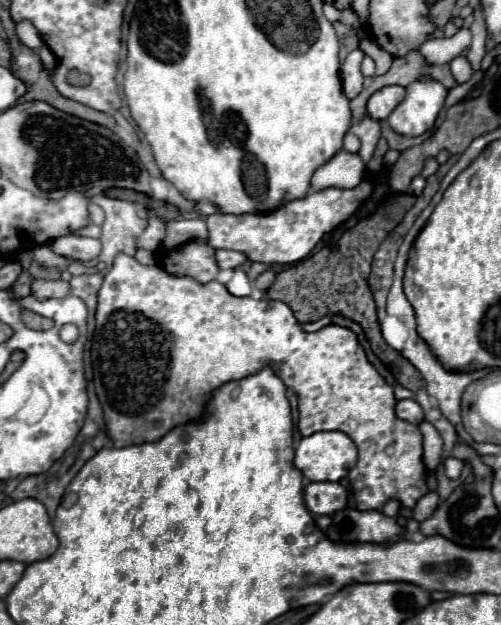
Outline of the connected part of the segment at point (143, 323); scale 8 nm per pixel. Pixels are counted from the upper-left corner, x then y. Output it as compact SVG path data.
M119 253L113 261L111 271L105 275L103 279L103 287L101 287L101 299L97 303L97 329L95 329L95 337L93 337L93 347L91 347L91 357L93 357L93 371L95 371L95 391L97 397L103 405L103 413L105 413L105 423L107 423L107 433L113 439L113 443L117 447L127 447L127 445L137 445L143 441L159 441L163 435L167 435L173 427L177 425L185 425L191 421L197 421L203 417L203 413L207 411L205 407L209 405L213 391L219 389L221 385L229 383L229 381L237 381L237 379L245 379L249 375L259 373L265 367L271 367L273 373L285 383L285 387L291 387L299 399L299 433L303 437L313 435L317 431L341 431L347 437L353 439L353 443L357 445L359 451L359 459L357 465L349 471L349 483L353 487L353 495L355 495L355 503L359 511L379 511L387 501L397 499L403 507L413 509L415 503L419 501L419 497L429 493L427 487L427 467L423 463L423 435L419 431L417 425L405 423L401 419L397 419L395 415L395 397L393 397L393 387L385 383L385 379L375 371L375 367L367 361L365 351L361 349L361 345L357 343L357 337L353 331L339 327L339 325L327 325L315 333L305 333L293 311L289 309L289 305L285 305L283 301L271 301L271 299L261 299L255 301L251 297L235 297L231 295L225 285L221 285L219 281L209 281L209 283L199 283L191 277L171 277L165 269L153 265L141 265L139 261L135 261L135 257L129 257L125 253Z

